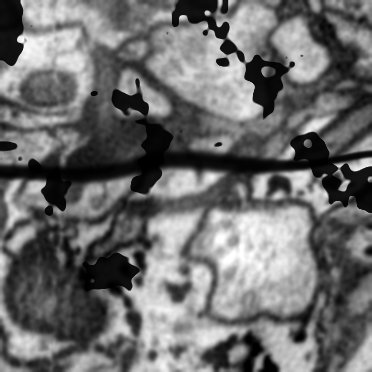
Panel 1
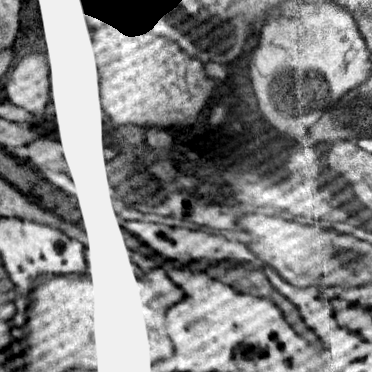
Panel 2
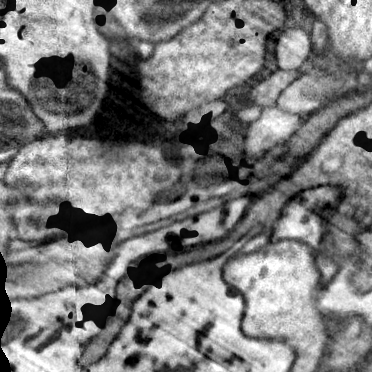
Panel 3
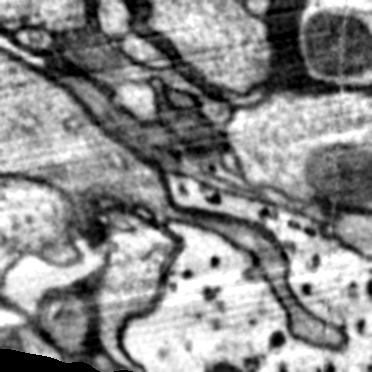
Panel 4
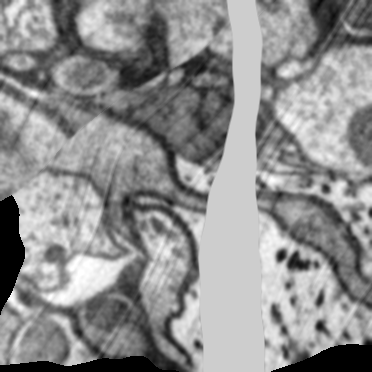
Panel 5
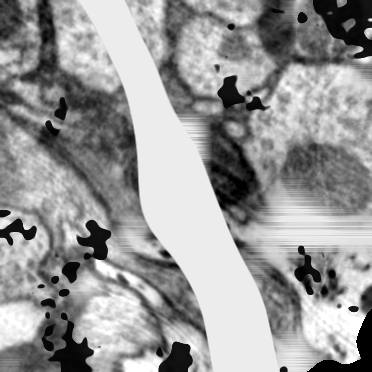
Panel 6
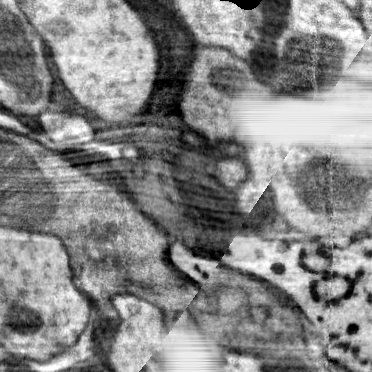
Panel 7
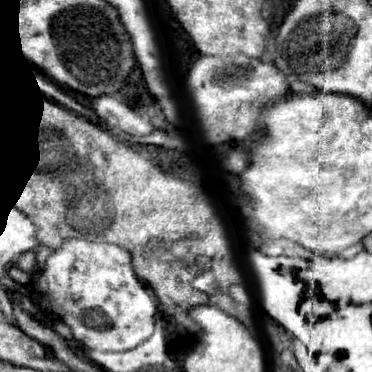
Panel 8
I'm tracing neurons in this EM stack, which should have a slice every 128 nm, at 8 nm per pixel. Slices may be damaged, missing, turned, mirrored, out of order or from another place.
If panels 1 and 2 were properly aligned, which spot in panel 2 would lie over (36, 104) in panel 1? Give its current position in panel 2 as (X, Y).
(322, 110)

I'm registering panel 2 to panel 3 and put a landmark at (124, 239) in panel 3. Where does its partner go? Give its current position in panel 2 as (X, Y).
(266, 246)

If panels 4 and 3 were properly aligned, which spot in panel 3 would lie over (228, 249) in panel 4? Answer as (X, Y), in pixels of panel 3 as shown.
(177, 282)

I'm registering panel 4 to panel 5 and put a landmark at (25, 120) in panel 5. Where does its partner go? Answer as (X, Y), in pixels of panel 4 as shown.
(50, 95)

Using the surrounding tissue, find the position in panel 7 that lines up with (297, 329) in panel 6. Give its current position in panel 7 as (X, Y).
(299, 331)

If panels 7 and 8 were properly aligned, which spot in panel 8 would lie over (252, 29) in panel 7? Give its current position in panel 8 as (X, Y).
(253, 25)

